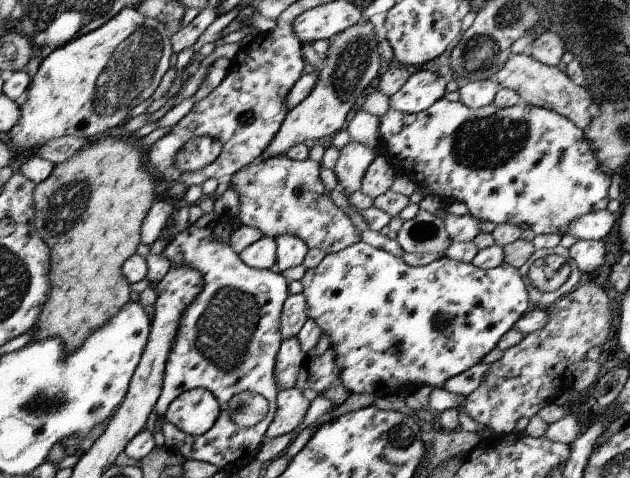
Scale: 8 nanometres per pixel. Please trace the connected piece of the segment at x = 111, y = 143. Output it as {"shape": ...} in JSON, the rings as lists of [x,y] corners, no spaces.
{"shape":[[[111,134],[107,135],[107,138],[101,139],[101,141],[92,147],[80,151],[78,154],[72,155],[67,161],[53,166],[51,175],[38,183],[34,189],[34,224],[36,225],[37,232],[43,241],[49,246],[51,265],[50,275],[51,277],[51,289],[49,300],[46,301],[45,307],[43,307],[41,313],[39,313],[38,321],[33,327],[33,335],[31,342],[38,342],[45,338],[60,337],[65,342],[65,349],[67,354],[71,354],[75,350],[78,350],[80,346],[84,344],[84,341],[98,332],[117,312],[121,312],[125,303],[129,301],[129,282],[122,274],[121,265],[128,258],[135,254],[138,245],[141,243],[142,237],[142,225],[149,215],[150,207],[159,199],[157,194],[157,188],[155,190],[155,183],[159,181],[158,175],[152,171],[152,168],[146,161],[146,153],[140,149],[137,149],[137,139],[123,141],[123,139],[112,138]]]}

